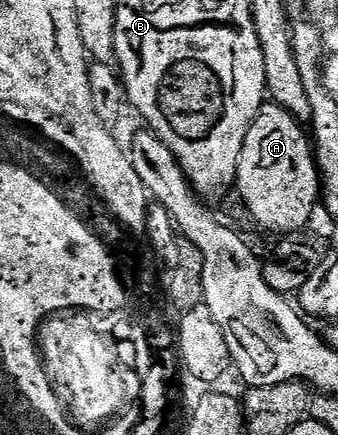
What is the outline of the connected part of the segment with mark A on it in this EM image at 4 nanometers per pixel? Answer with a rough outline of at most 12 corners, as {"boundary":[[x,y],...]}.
{"boundary":[[264,103],[236,188],[266,231],[302,231],[320,199],[312,139]]}

